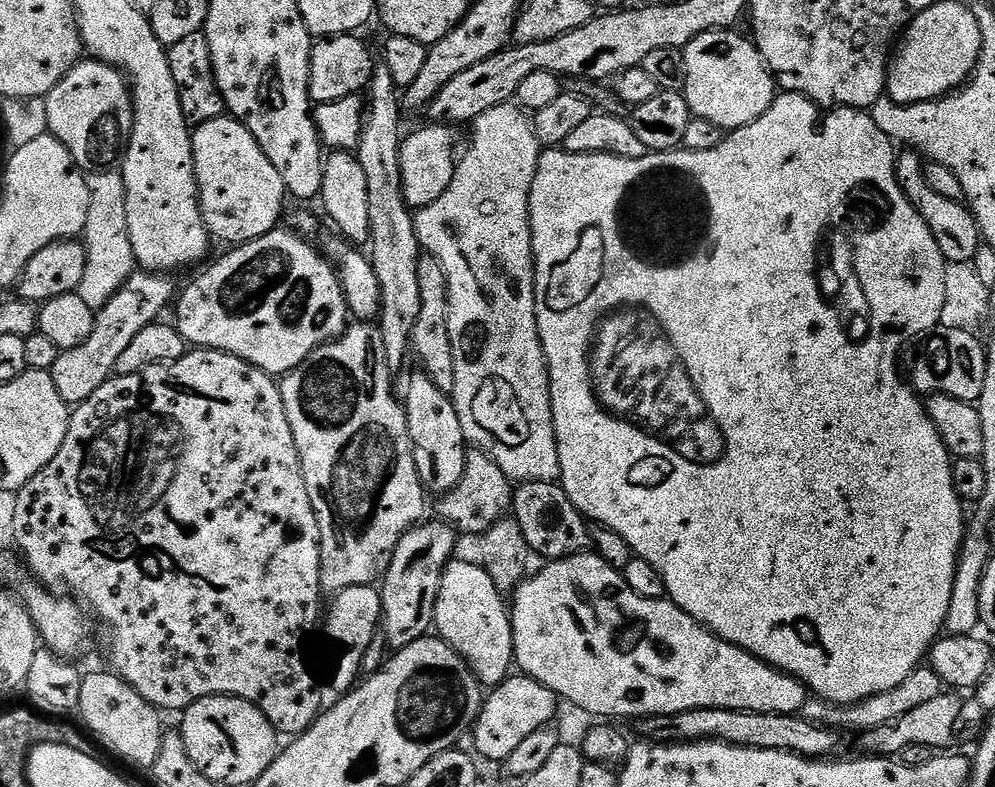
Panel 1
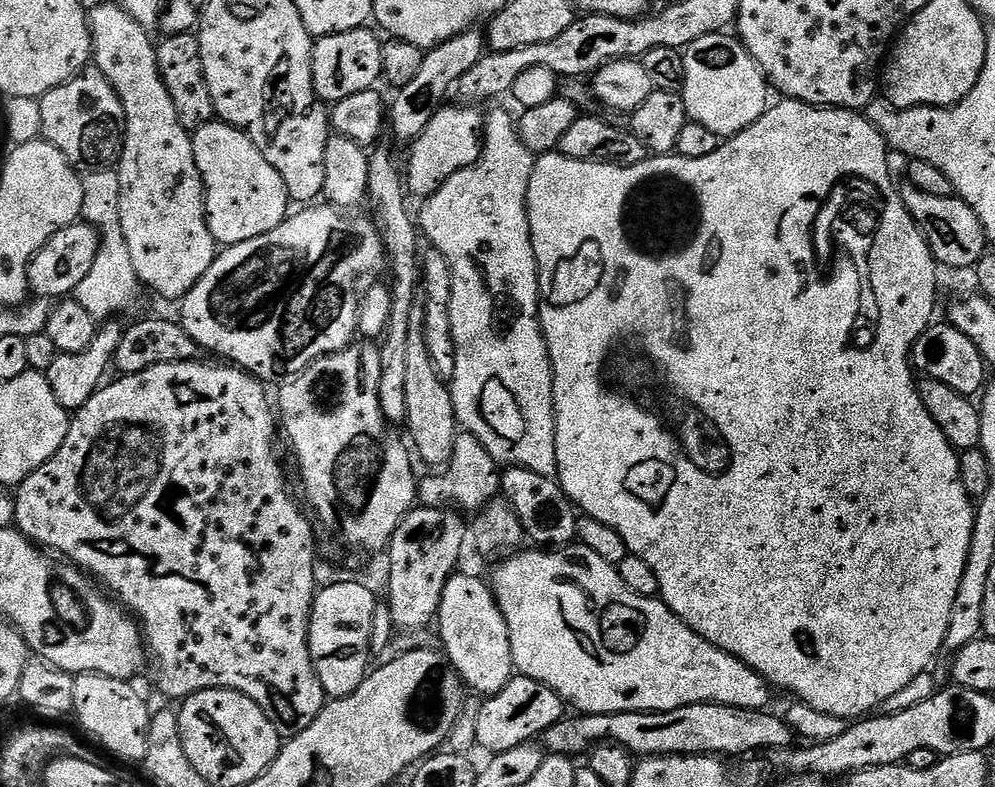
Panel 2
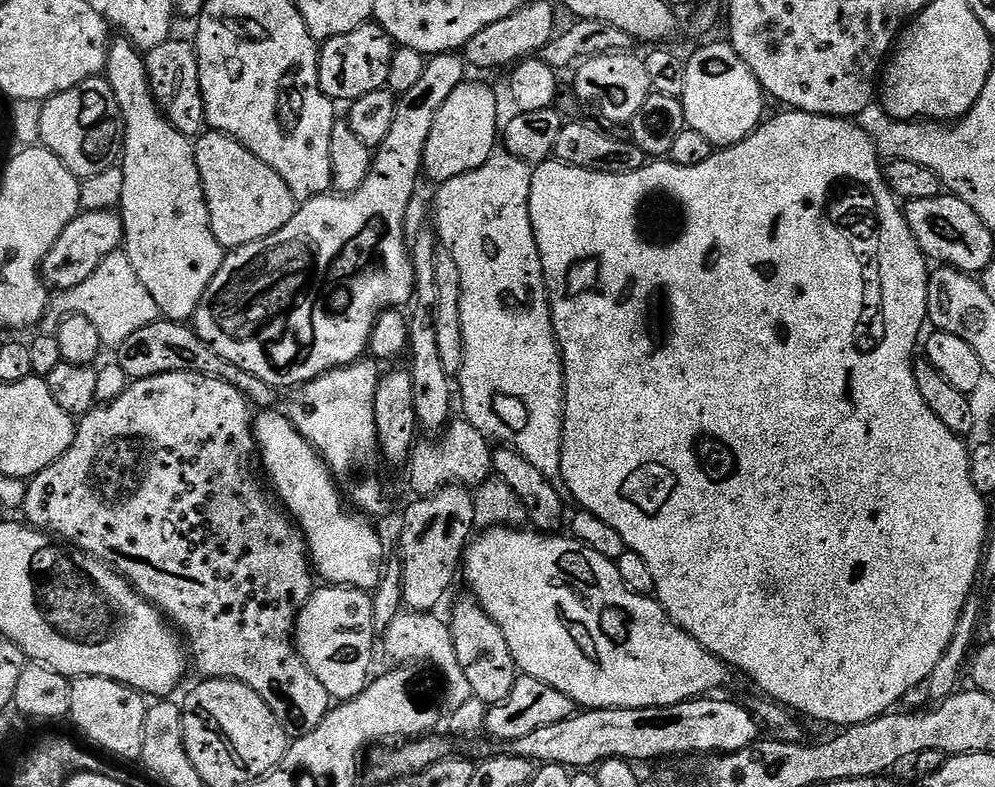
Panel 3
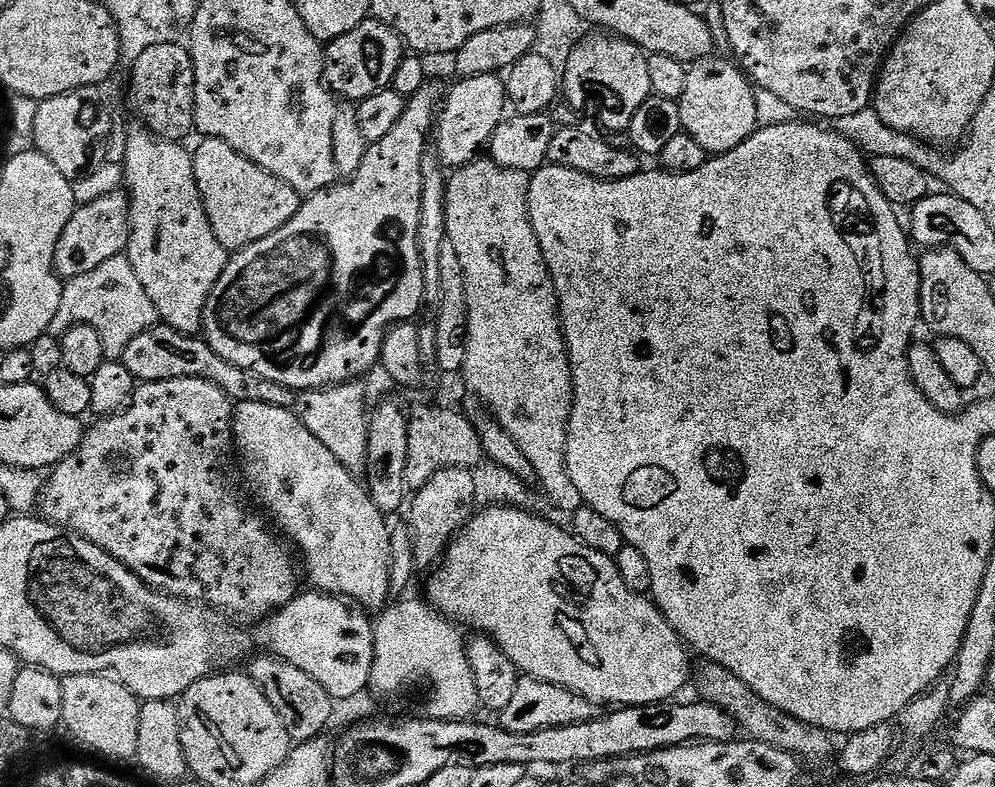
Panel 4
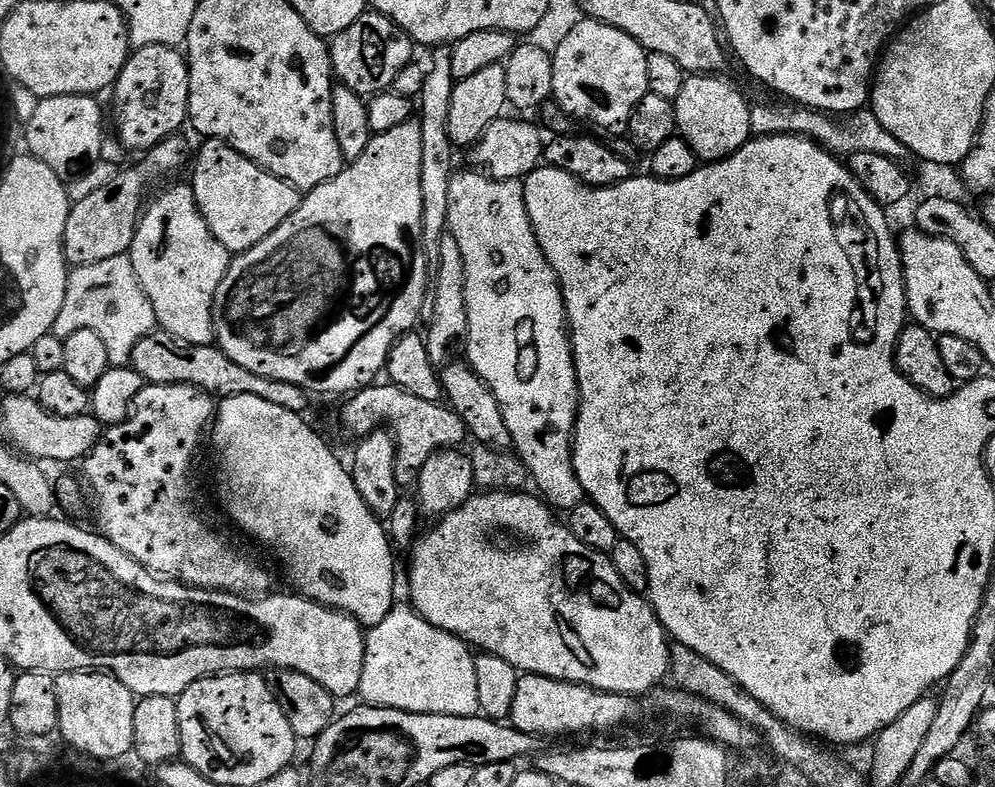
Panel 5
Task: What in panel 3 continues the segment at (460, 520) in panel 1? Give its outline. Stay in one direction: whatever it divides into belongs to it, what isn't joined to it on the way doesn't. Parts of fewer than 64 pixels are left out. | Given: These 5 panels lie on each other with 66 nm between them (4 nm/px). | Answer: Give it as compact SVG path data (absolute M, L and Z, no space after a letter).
M453 419L439 438L424 439L413 447L410 457L412 488L416 491L417 497L433 496L439 488L446 488L450 484L458 484L469 490L475 490L493 475L493 445L489 437L485 436L482 430L474 427L469 420Z

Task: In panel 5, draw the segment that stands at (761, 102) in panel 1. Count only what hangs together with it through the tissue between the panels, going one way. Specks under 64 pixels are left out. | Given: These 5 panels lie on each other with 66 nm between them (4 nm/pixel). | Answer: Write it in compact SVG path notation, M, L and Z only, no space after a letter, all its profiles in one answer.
M692 74L682 86L676 105L676 131L701 162L725 160L753 139L750 104L728 80L716 74Z

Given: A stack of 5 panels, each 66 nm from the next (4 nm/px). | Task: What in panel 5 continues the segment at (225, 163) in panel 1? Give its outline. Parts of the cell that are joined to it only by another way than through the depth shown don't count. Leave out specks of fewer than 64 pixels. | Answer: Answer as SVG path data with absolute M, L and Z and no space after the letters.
M208 138L201 144L204 145L200 153L194 156L190 183L198 210L202 218L206 218L206 226L210 226L214 238L218 238L228 252L239 254L258 246L262 238L274 234L274 230L298 210L302 193L293 184L258 167L253 160L220 140Z

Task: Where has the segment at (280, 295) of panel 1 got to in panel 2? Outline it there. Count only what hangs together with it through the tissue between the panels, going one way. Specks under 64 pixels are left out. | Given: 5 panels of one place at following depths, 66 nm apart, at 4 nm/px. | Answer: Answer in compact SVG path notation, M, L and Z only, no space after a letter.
M308 206L297 216L296 213L289 215L270 234L227 245L179 305L178 323L205 353L213 352L216 355L213 357L243 368L261 382L279 376L297 376L316 360L341 352L353 343L360 326L361 293L358 288L356 292L356 283L363 276L386 268L384 240L375 219L356 220L351 224L341 209L316 207L320 206Z

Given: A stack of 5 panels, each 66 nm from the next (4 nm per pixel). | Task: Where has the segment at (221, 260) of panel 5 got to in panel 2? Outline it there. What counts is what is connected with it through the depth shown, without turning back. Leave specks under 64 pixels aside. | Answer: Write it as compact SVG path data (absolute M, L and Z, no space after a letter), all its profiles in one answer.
M113 2L100 4L96 9L91 9L88 25L92 27L92 60L94 61L95 71L104 76L106 82L110 82L110 86L114 90L114 94L118 94L118 98L122 102L122 110L126 114L124 149L120 155L120 163L118 165L120 174L120 198L118 201L120 220L118 220L118 226L126 238L126 246L130 246L130 259L134 262L134 270L138 274L141 285L147 291L149 288L150 291L157 292L158 295L165 296L168 300L179 301L210 270L210 266L216 261L218 255L216 239L212 237L208 229L208 215L206 214L206 202L204 201L204 183L202 182L202 174L198 174L198 162L194 162L192 138L190 133L180 125L178 110L174 106L174 98L170 98L170 90L166 90L166 82L158 70L158 58L156 57L157 45L154 43L154 40L152 44L151 38L148 37L151 36L149 29L143 28L126 10L120 9Z

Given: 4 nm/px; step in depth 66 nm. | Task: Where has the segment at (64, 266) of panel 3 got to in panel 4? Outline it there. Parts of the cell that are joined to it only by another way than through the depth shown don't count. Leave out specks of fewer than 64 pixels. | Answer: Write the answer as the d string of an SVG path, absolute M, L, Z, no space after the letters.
M127 191L104 192L93 200L79 205L72 213L70 222L66 222L66 230L62 230L62 238L54 254L56 275L67 282L78 278L78 274L90 274L102 266L102 262L110 262L110 258L123 256L128 251L128 239L132 233L130 226L130 206Z

